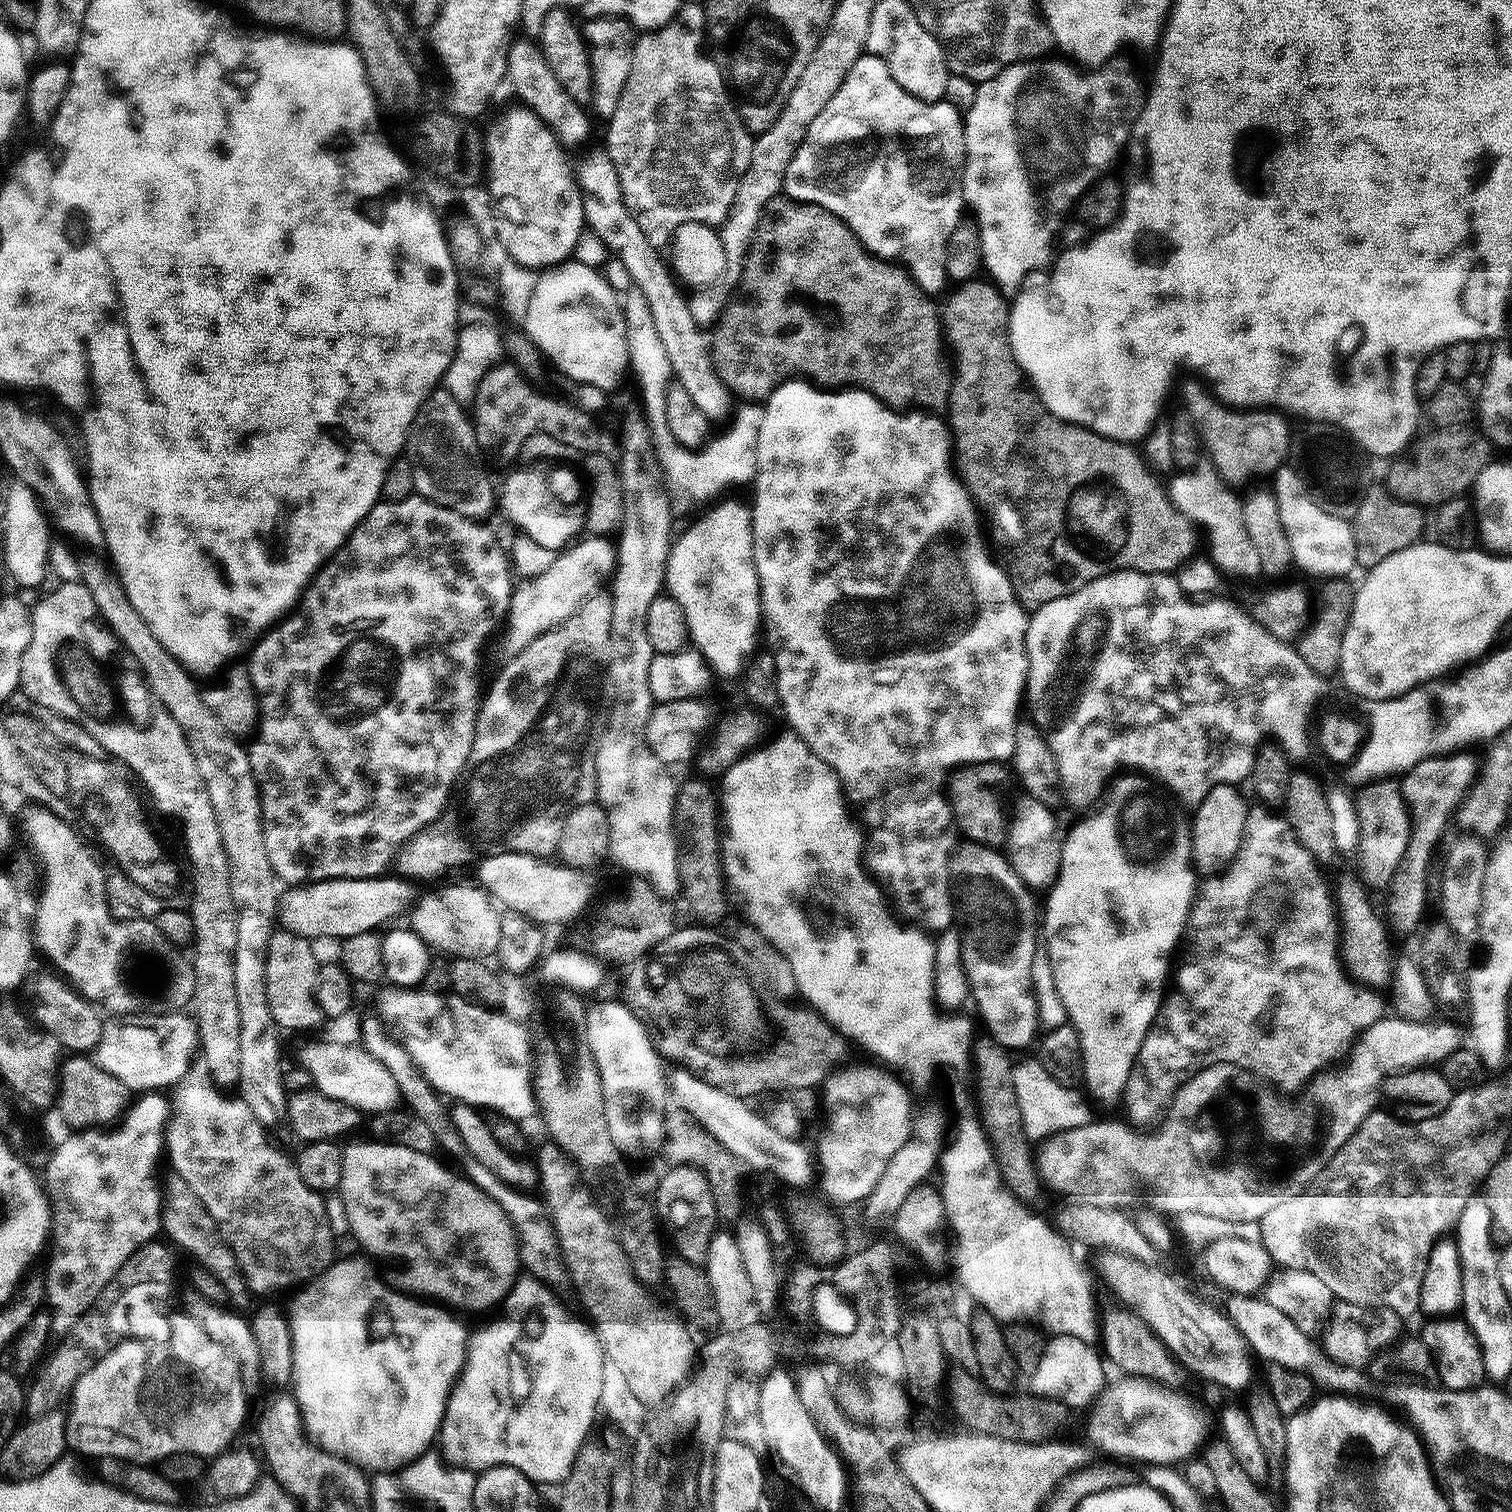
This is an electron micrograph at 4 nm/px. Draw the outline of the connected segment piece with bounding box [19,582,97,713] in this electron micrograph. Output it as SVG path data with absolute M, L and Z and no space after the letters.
M57 583L56 592L49 594L45 600L34 604L32 611L33 636L26 652L22 654L19 691L25 696L34 698L45 713L61 709L61 694L52 668L52 651L57 649L58 642L68 640L70 634L78 634L78 608L86 608L86 612L97 610L94 598L84 583Z

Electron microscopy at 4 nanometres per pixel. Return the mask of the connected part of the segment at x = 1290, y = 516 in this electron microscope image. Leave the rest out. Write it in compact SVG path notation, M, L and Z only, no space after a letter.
M1281 466L1274 473L1276 488L1274 495L1278 502L1278 514L1282 518L1282 526L1286 530L1286 538L1292 547L1293 561L1301 564L1308 572L1317 572L1320 576L1340 576L1343 572L1348 572L1351 568L1357 567L1356 563L1356 536L1352 533L1352 525L1346 519L1343 520L1336 512L1327 512L1323 508L1325 505L1310 491L1307 484L1301 480L1295 468L1291 466Z

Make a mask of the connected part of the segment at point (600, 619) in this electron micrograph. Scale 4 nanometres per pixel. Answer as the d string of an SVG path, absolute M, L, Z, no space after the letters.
M597 594L595 596L589 596L588 599L585 600L579 608L577 608L574 614L570 614L570 618L566 618L561 622L561 624L559 624L558 626L554 626L549 632L544 632L543 634L541 634L541 636L536 636L534 637L534 639L527 641L527 643L525 643L523 647L521 647L524 649L522 649L521 652L517 654L516 660L510 661L509 664L506 665L504 668L504 672L508 676L500 676L497 678L496 681L493 682L492 689L490 689L489 692L487 689L486 695L483 697L482 703L480 705L480 714L476 721L476 747L474 749L474 756L476 759L475 764L477 764L476 769L474 769L475 764L474 767L471 769L471 772L473 771L472 777L470 777L468 780L468 817L466 817L464 820L464 832L454 833L453 836L449 838L449 840L439 840L439 838L436 836L428 836L429 834L417 835L415 839L411 841L410 847L407 849L407 851L405 851L398 860L398 868L399 864L401 868L401 870L399 869L399 871L403 873L405 877L417 878L416 876L434 876L436 874L442 873L444 868L456 868L459 866L459 864L470 863L469 865L471 865L473 861L475 861L477 858L495 856L498 852L529 852L532 856L543 856L545 858L548 858L551 857L553 853L557 851L557 849L559 849L560 836L563 834L566 819L571 816L571 814L575 812L576 809L591 805L598 796L598 735L596 736L596 715L598 715L600 712L600 663L603 662L604 664L606 660L606 657L604 658L603 654L600 653L600 651L602 651L603 648L610 647L612 644L612 640L614 644L614 629L612 627L612 598L611 595L608 594L605 594L605 596L603 596L603 594Z

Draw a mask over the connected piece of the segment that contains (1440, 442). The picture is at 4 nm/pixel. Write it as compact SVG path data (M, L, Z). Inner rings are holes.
M1441 427L1431 430L1424 437L1421 435L1399 457L1400 469L1391 484L1395 493L1412 502L1428 502L1431 506L1439 506L1451 496L1459 495L1475 485L1477 474L1493 459L1494 445L1483 431L1475 432L1468 427Z

